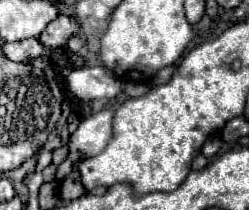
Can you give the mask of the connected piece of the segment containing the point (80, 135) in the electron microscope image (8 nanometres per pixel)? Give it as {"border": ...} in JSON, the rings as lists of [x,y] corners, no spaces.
{"border":[[[104,108],[98,114],[80,122],[76,132],[70,134],[66,166],[78,162],[84,156],[90,158],[90,156],[96,156],[98,152],[102,152],[102,148],[106,148],[110,136],[112,136],[112,110]]]}

